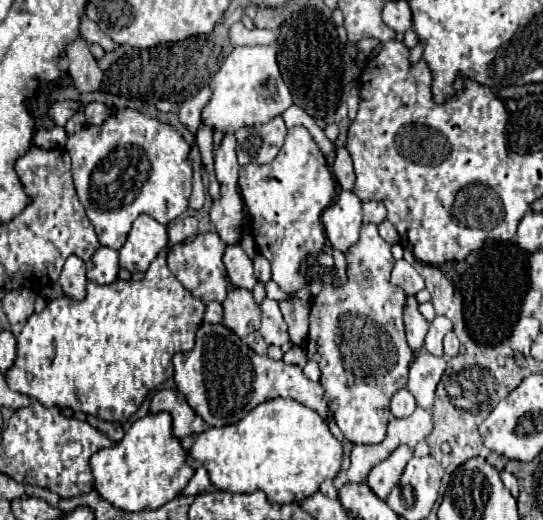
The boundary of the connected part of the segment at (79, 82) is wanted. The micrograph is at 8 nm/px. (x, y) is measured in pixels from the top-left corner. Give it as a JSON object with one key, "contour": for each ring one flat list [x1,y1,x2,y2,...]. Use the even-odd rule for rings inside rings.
{"contour":[[76,40,68,46,68,72,74,80,74,86,80,94,96,92,102,84,102,70,98,68,94,56,88,50,86,40]]}

